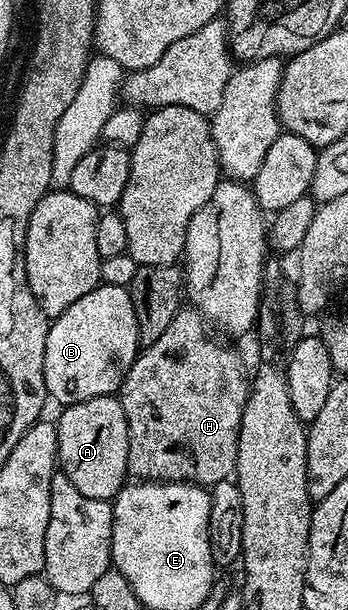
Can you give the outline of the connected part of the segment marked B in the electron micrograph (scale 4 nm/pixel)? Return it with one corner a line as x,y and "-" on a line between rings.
103,283
97,285
94,291
82,295
78,303
66,307
66,311
48,326
44,382
49,398
63,407
115,394
136,362
140,348
138,319
127,288

